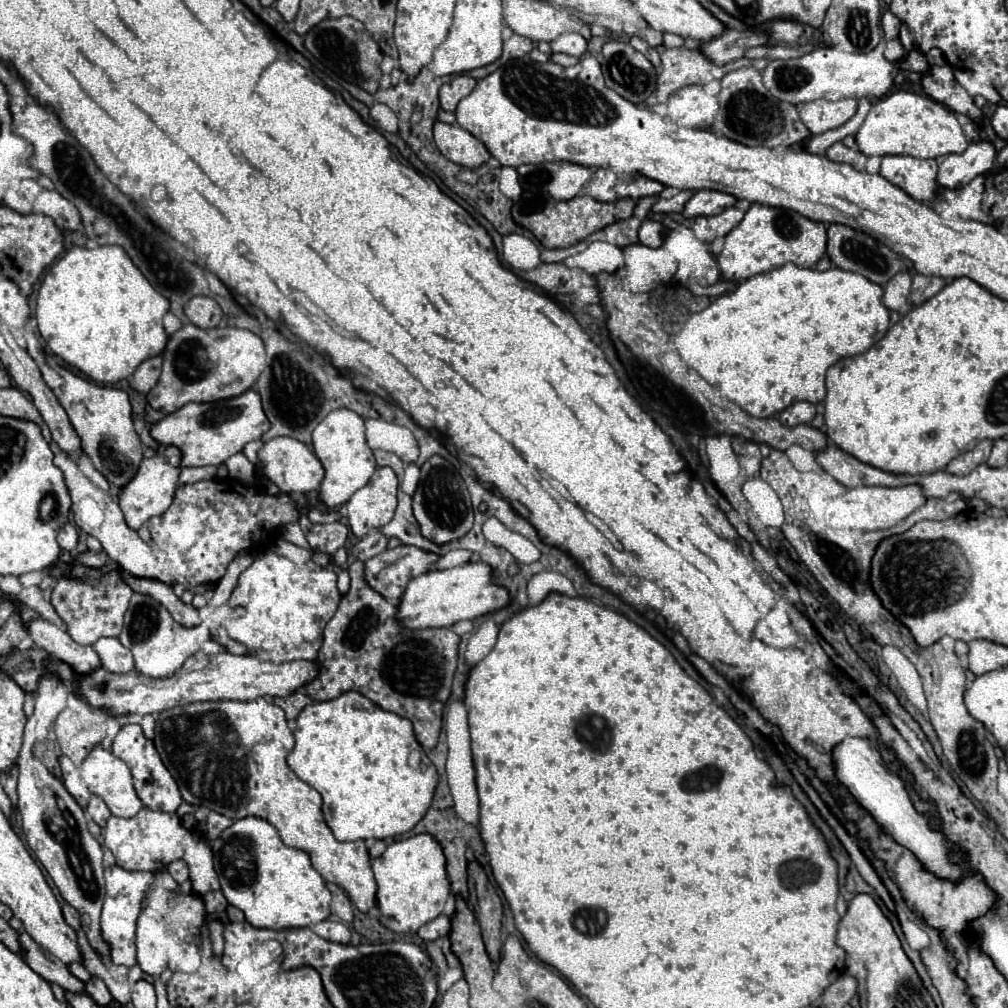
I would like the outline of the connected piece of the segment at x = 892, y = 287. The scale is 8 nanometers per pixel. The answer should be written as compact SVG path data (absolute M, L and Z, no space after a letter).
M902 271L898 275L894 275L894 279L890 279L890 283L886 283L884 287L884 295L882 295L882 303L896 311L906 315L906 311L912 309L908 295L910 295L910 285L912 285L912 275Z

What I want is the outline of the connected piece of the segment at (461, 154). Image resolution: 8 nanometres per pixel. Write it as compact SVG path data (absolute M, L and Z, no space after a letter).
M436 121L434 123L434 143L446 159L454 161L456 165L468 167L468 169L480 167L484 161L490 159L490 153L484 147L484 143L472 137L466 129L458 125Z

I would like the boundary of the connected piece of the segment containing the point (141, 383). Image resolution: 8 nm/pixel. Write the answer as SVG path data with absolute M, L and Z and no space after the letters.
M152 357L148 361L144 361L136 373L130 379L130 387L134 391L138 391L140 395L148 395L148 391L158 383L158 375L162 369L162 359L160 357Z

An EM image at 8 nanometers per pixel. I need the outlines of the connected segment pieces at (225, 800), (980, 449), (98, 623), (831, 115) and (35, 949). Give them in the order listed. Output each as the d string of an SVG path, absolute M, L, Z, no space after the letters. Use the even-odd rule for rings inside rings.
M258 697L254 701L214 701L214 703L190 703L184 707L174 707L168 711L162 711L156 721L156 737L154 747L166 765L166 769L176 779L182 799L196 805L206 807L216 813L222 813L230 817L232 821L242 817L262 817L270 821L282 841L288 847L302 849L310 855L312 867L324 877L324 881L340 885L350 901L358 907L358 911L368 913L372 907L376 907L376 881L374 873L370 869L370 857L364 841L352 841L352 843L340 843L334 839L330 827L326 825L326 819L322 815L322 797L320 793L310 787L308 783L300 781L294 771L288 767L286 757L294 749L294 735L286 725L284 711L266 701L264 697ZM198 741L208 741L208 751L200 751Z
M986 439L986 441L978 443L974 449L970 449L970 451L966 451L966 453L958 455L956 459L952 459L952 461L948 463L946 471L952 473L952 475L966 475L966 473L970 473L972 469L976 469L980 463L986 463L990 451L992 451L992 441Z
M118 571L106 573L100 579L100 587L92 587L80 579L62 577L52 591L52 605L54 605L56 613L68 625L68 635L80 645L92 645L100 637L118 637L120 635L130 595L132 595L132 589L124 583L124 579L120 577ZM114 589L118 589L118 593L120 593L120 611L112 609L112 603L116 603L112 597Z
M816 99L814 103L800 103L798 113L802 123L810 129L812 135L836 129L844 125L856 113L856 99L840 99L840 101L826 101Z
M26 931L20 933L20 945L24 949L24 961L48 983L56 983L68 993L86 993L84 983L68 971L68 965L46 953Z

